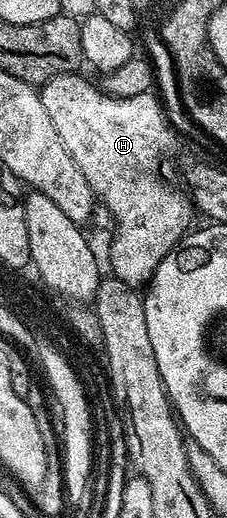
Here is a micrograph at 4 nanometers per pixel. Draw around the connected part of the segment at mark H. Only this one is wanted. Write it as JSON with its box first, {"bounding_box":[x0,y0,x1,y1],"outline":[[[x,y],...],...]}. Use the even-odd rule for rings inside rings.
{"bounding_box":[39,72,195,287],"outline":[[[80,72],[67,75],[55,75],[40,86],[39,92],[43,108],[47,111],[55,131],[59,131],[59,139],[63,139],[63,147],[71,151],[71,159],[75,159],[79,171],[87,183],[91,183],[91,191],[98,202],[109,208],[117,230],[113,233],[113,242],[109,245],[109,265],[112,276],[123,283],[134,287],[148,286],[152,281],[159,263],[185,236],[190,228],[189,220],[195,217],[195,206],[184,192],[172,189],[161,178],[161,164],[173,145],[175,130],[165,115],[165,106],[156,92],[130,97],[112,97],[104,89],[93,85]]]}

